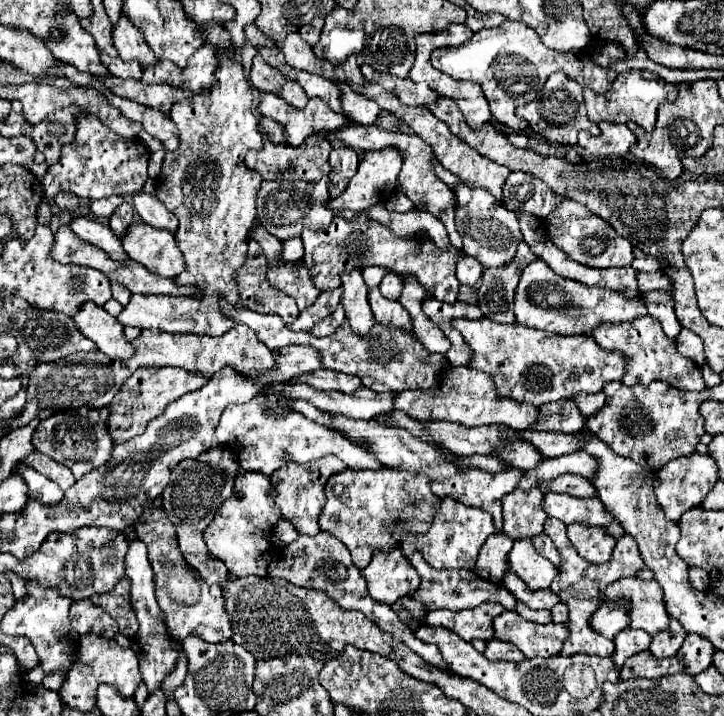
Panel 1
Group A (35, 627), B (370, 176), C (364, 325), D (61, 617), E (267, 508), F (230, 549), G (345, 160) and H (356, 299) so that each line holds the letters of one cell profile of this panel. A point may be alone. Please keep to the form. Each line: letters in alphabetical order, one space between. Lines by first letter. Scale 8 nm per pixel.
A D
B
C H
E F
G

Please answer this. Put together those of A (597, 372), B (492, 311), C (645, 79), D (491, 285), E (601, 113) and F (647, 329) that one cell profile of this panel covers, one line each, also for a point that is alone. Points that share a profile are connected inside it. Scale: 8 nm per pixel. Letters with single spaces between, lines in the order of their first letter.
A
B D
C E
F

